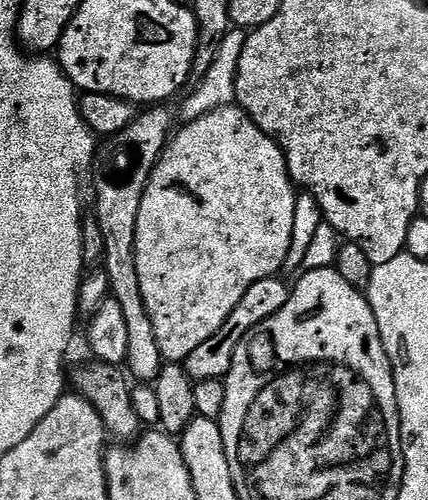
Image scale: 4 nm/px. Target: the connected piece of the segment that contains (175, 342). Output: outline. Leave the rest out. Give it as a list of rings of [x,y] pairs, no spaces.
[[[239,105],[219,107],[202,117],[185,122],[173,134],[169,144],[160,154],[156,168],[148,179],[148,188],[142,197],[142,205],[138,209],[138,225],[136,226],[136,276],[141,286],[142,301],[145,302],[146,313],[153,326],[154,337],[157,338],[158,349],[169,364],[180,365],[185,359],[202,345],[209,337],[214,337],[218,329],[234,313],[234,305],[246,297],[246,289],[254,285],[254,281],[271,279],[285,270],[284,262],[290,253],[290,237],[294,233],[294,205],[298,194],[297,188],[288,175],[288,166],[284,150],[269,137],[265,131],[258,129],[256,122],[245,113]]]

